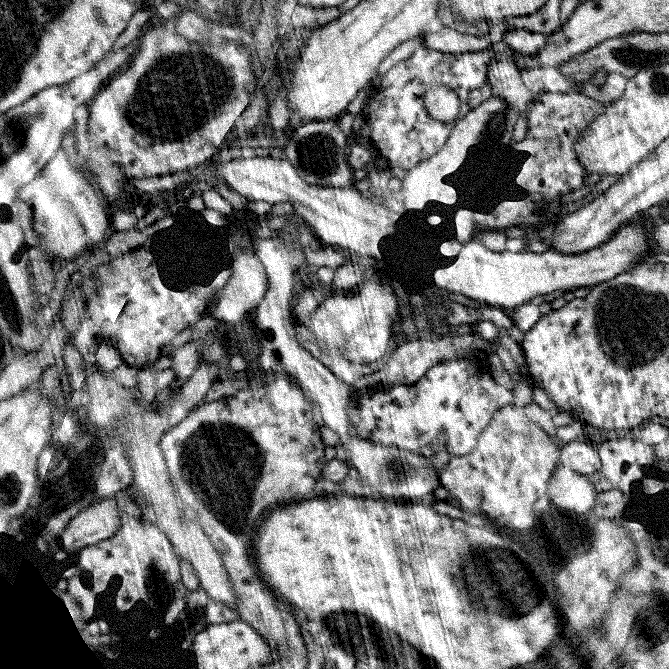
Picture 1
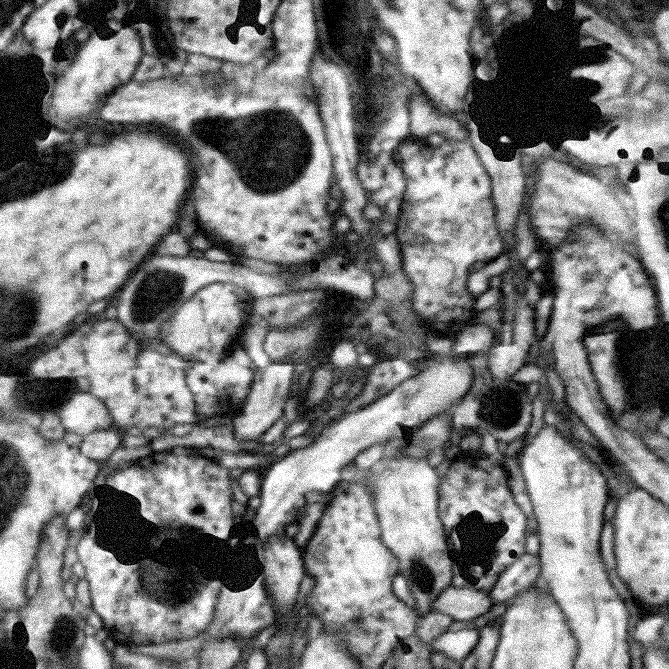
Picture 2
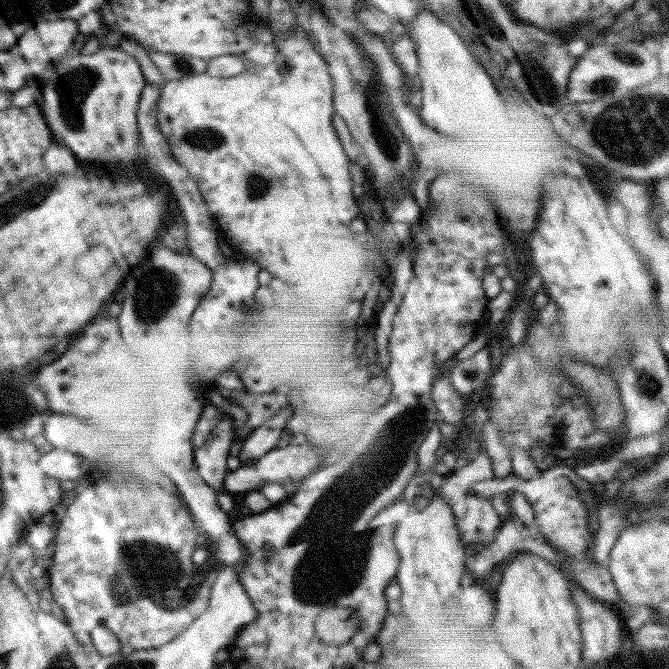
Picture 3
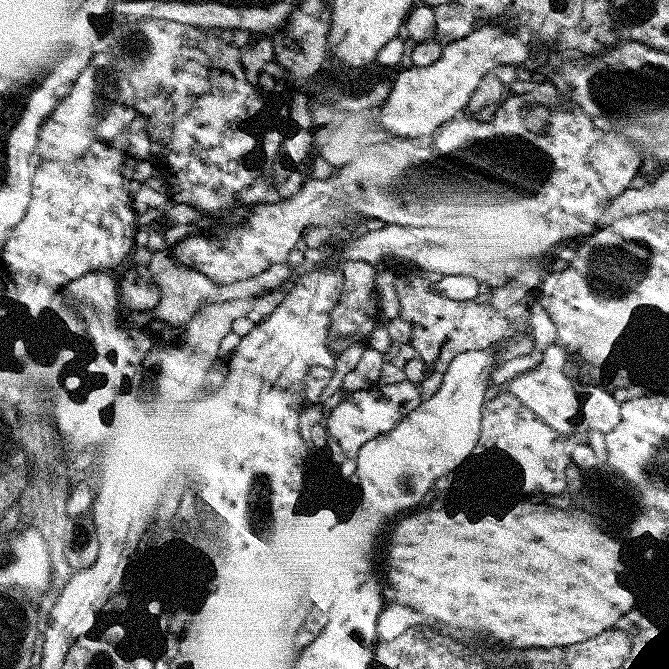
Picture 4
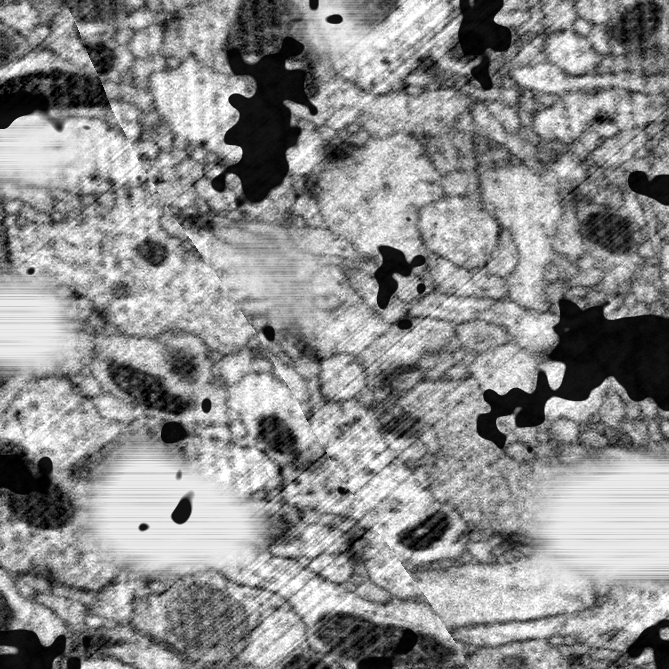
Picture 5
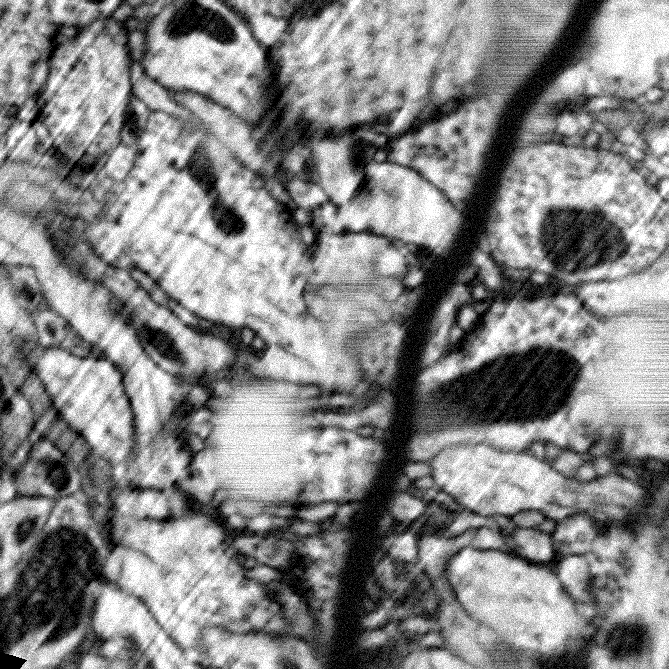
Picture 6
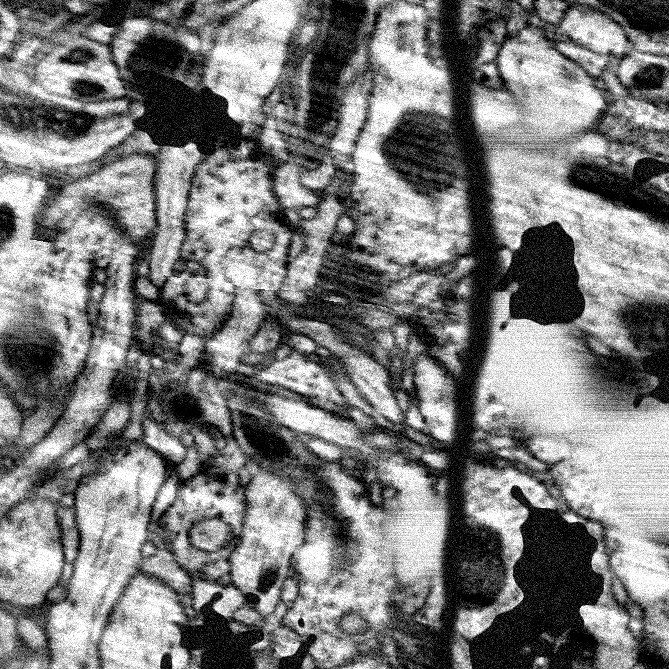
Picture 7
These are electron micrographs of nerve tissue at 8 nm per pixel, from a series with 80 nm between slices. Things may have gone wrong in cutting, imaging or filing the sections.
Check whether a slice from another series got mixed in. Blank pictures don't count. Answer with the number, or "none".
5

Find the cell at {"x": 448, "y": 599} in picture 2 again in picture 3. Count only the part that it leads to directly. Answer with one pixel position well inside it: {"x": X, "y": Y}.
{"x": 477, "y": 609}

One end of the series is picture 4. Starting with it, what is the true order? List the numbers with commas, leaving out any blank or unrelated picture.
4, 6, 3, 7, 2, 1

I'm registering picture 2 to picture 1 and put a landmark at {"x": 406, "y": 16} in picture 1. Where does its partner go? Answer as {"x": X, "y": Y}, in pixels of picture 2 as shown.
{"x": 560, "y": 560}

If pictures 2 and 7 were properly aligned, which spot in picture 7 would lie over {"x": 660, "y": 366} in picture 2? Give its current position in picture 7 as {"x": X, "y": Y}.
{"x": 17, "y": 365}

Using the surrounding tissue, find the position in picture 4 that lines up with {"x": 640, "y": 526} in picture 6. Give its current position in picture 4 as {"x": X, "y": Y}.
{"x": 521, "y": 0}

